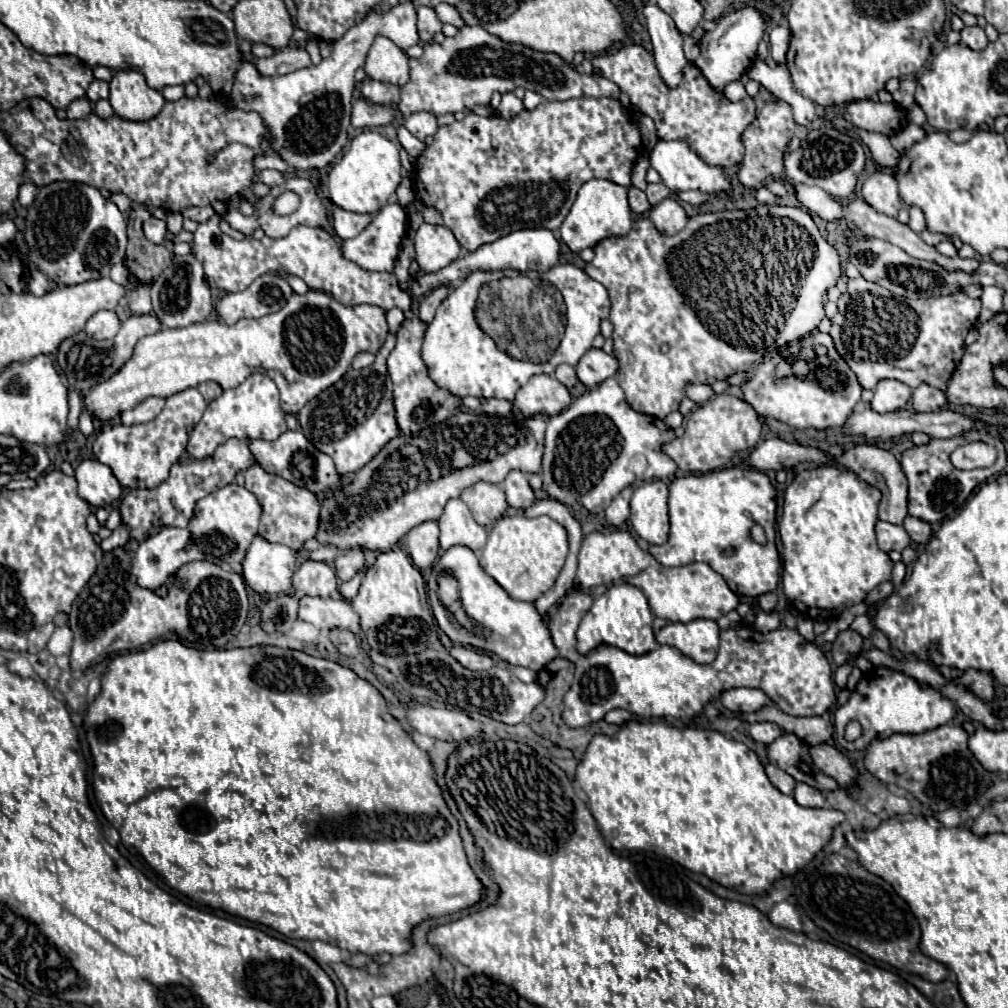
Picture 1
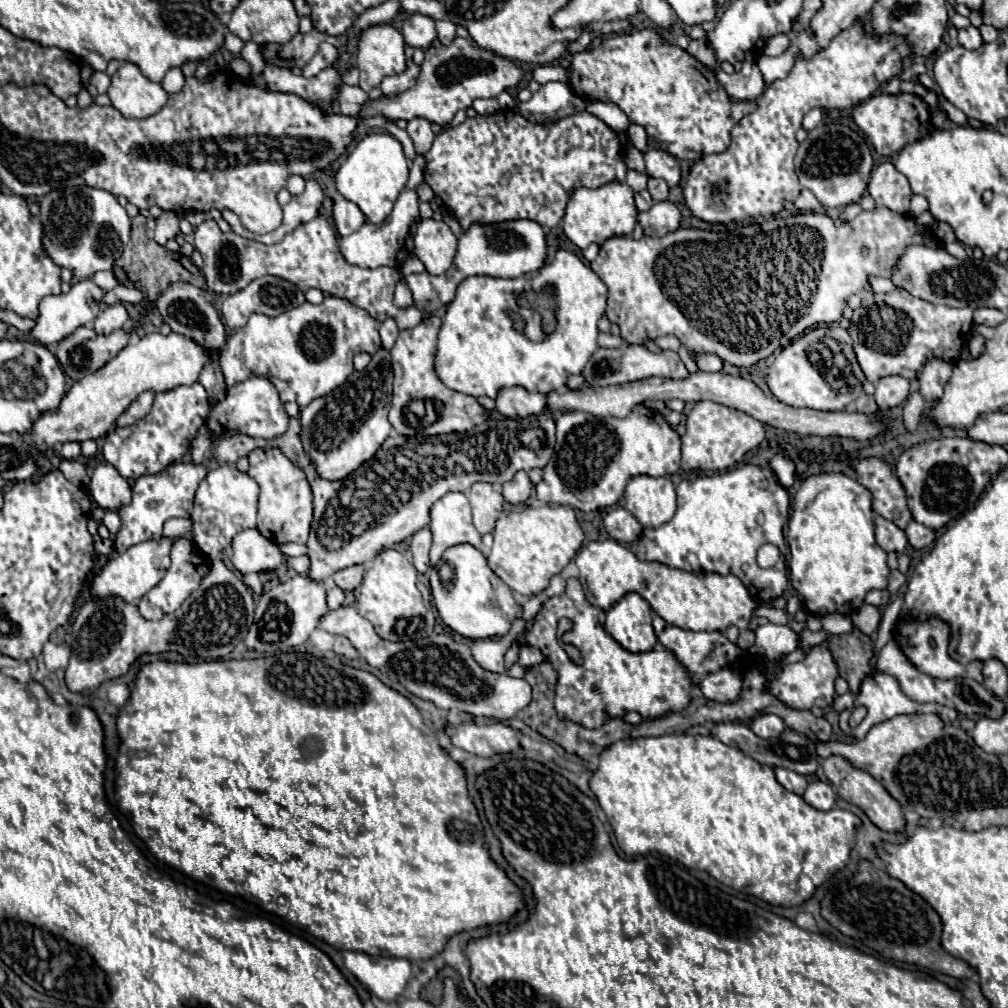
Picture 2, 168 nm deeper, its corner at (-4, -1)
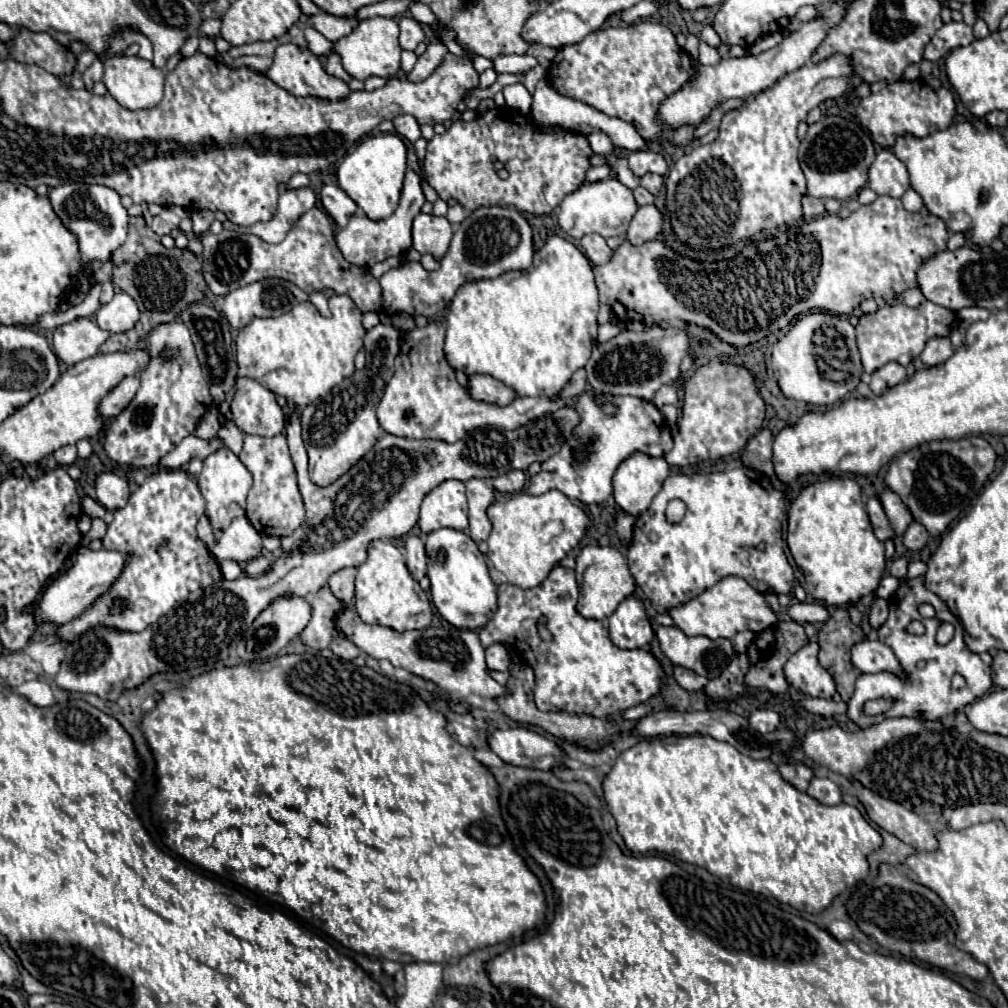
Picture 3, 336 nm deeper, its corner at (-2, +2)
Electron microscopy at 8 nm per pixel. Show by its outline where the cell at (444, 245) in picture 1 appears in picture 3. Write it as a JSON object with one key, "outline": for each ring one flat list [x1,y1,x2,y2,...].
{"outline":[[420,213,414,219,412,239,414,239,414,249,420,255,428,253,436,261,442,261,442,257,448,253,452,235,454,235,454,231,452,231,452,225,448,223,446,217]]}

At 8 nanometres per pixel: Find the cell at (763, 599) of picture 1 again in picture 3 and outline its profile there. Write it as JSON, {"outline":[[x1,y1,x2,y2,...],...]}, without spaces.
{"outline":[[676,667,674,669,674,679,678,681,680,687,684,687,686,691,702,691,706,685,708,685,708,677,702,677,702,675,696,675,692,673,690,669,684,669,684,667]]}

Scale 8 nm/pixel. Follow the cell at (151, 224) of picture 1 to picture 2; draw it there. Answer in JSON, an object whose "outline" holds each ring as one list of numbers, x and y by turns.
{"outline":[[162,212,162,216,156,220,156,242,158,244,166,244,170,238,174,238,180,228,178,228,180,220,178,220,178,214,176,212]]}

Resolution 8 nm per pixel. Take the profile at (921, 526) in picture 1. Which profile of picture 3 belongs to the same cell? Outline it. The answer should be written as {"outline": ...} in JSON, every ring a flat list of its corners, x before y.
{"outline":[[912,521,908,525,906,533,904,533,904,545,914,551,914,549,922,549,926,543,928,543,928,531,926,531,926,527,920,525,920,523,916,523,916,521]]}

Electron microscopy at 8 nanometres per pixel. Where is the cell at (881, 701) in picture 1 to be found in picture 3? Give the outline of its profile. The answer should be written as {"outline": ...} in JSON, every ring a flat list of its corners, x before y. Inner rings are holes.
{"outline":[[916,577,910,579,906,583,902,583,902,587,890,597,890,617,886,619,886,623,878,629,878,639,884,641,886,645,890,645,892,649,896,649,896,657,900,661,900,665,910,673,908,679,898,679,892,673,872,673,872,675,860,675,856,681,856,691,852,695,852,699,848,701,848,717,860,727,866,729,886,717,920,717,920,719,942,719,958,709,962,709,964,705,976,701,978,697,982,697,990,687,992,687,992,679,990,679,990,665,992,665,992,657,990,653,970,653,964,645,962,639,964,631,960,621,948,611,948,607,944,605,944,601,934,595,932,591,928,591,924,587,924,579],[920,605,932,605,936,609,936,617,934,619,924,619,918,611],[910,621,922,621,926,625,926,633,922,637,918,635,910,635,906,631,906,627,910,625],[940,621,948,621,954,625,956,633,954,639,946,645,938,645,936,643,936,629],[954,673,960,673,964,679,968,679,968,685,960,691,954,691,950,687,950,679],[870,699,888,699,892,701,892,707,882,713,882,715,874,715,874,717,866,717,862,715,862,705]]}

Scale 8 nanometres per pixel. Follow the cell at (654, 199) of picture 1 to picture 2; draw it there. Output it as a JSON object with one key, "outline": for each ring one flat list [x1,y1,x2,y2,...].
{"outline":[[648,178,648,192,656,202,666,200,668,198,668,184,658,178]]}

